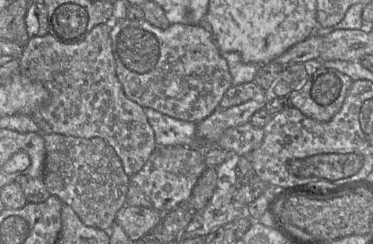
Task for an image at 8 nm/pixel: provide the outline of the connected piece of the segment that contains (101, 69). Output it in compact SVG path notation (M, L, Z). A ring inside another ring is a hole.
M110 24L95 26L82 41L74 44L60 42L50 34L32 37L24 46L18 60L19 72L33 81L40 82L48 91L46 103L31 114L40 129L39 133L101 138L114 149L129 177L141 170L157 145L144 108L125 95L117 77Z

